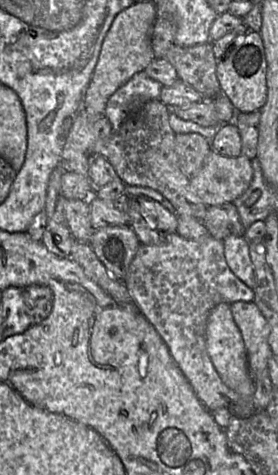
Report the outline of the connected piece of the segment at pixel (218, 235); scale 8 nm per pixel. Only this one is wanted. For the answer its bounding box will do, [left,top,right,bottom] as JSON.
[202,203,246,241]

